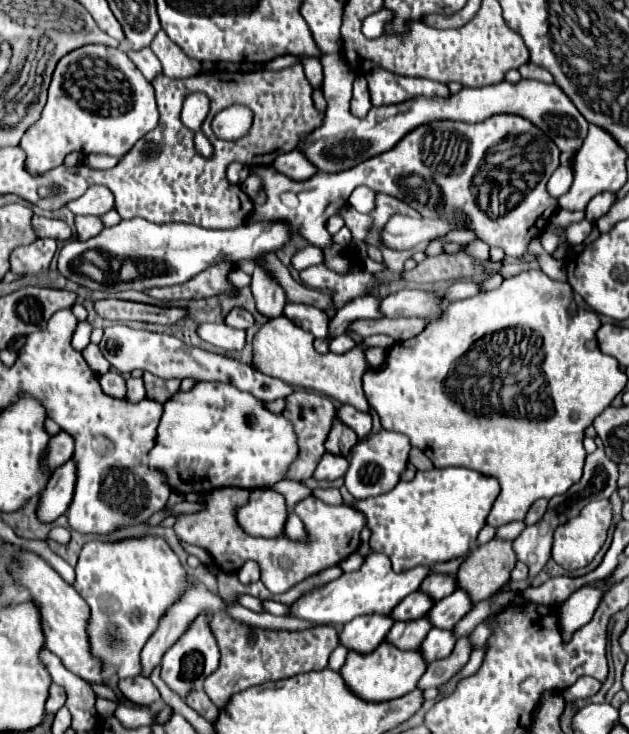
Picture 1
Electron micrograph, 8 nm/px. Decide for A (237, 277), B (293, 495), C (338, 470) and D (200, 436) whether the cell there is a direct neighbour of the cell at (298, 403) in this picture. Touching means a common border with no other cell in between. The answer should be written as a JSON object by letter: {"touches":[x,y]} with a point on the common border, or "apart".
{"A":"apart","B":{"touches":[292,479]},"C":{"touches":[318,463]},"D":{"touches":[296,441]}}

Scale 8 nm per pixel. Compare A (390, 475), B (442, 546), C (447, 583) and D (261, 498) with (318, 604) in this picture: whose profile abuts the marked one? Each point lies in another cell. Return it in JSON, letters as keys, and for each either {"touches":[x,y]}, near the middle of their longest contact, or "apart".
{"A":"apart","B":{"touches":[391,564]},"C":{"touches":[421,581]},"D":"apart"}

